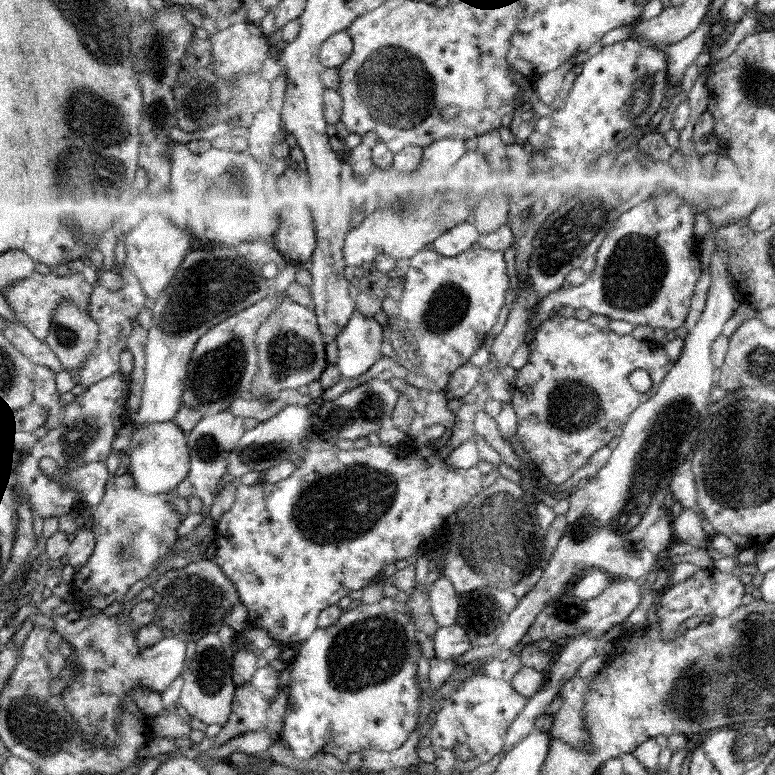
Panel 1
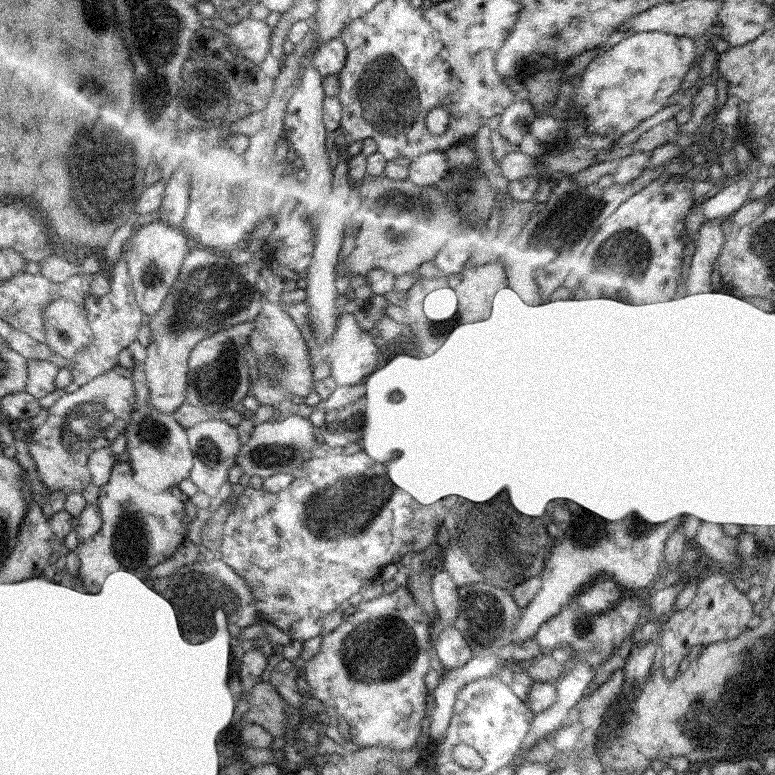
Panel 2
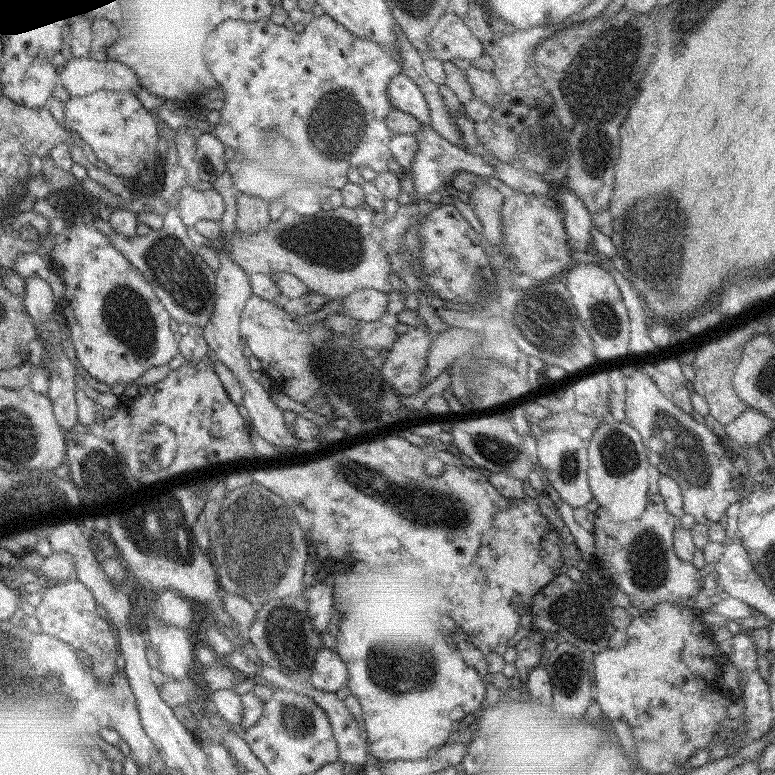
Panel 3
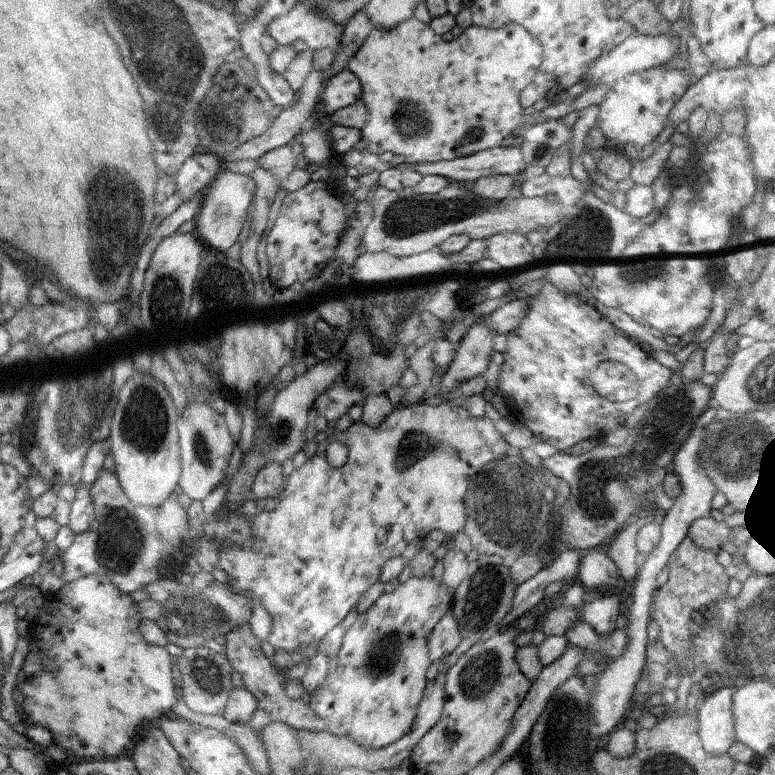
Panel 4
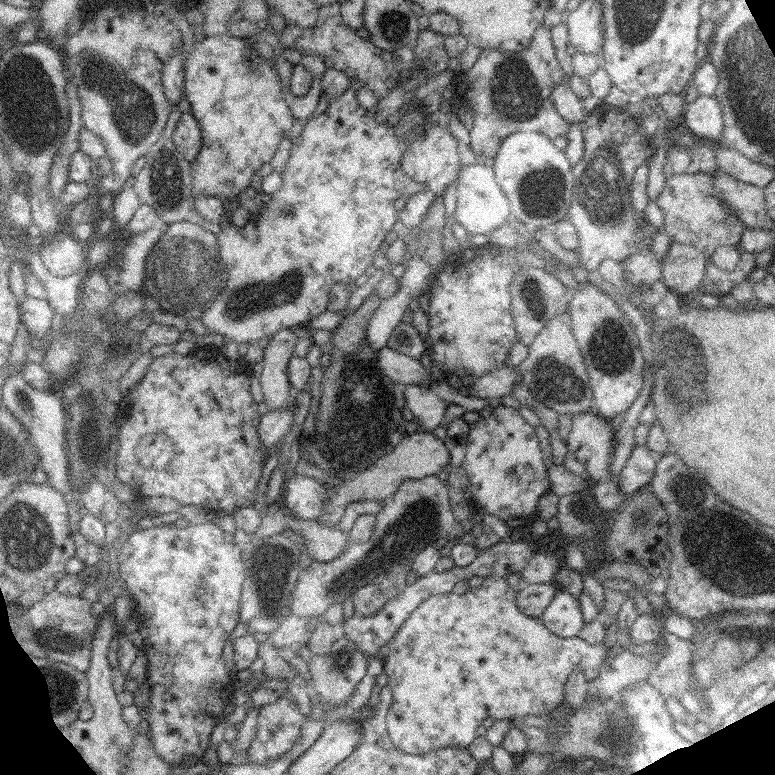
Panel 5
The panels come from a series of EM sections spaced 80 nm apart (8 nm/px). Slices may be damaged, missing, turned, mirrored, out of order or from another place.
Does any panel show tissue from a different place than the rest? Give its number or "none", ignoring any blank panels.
none

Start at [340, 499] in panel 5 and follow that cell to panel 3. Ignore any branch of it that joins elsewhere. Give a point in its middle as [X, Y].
[366, 305]

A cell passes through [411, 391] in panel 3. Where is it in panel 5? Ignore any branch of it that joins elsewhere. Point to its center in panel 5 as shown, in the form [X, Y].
[429, 411]

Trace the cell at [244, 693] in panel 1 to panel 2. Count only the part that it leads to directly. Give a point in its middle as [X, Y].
[268, 708]

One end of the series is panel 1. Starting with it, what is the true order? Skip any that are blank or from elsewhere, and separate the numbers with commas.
1, 2, 3, 4, 5

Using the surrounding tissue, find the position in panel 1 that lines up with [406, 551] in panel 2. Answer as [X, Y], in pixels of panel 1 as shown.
[412, 554]

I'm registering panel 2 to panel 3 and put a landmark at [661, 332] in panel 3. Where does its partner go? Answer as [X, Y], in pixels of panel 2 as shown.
[99, 279]

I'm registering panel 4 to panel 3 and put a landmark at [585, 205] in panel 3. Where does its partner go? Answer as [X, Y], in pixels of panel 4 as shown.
[177, 174]

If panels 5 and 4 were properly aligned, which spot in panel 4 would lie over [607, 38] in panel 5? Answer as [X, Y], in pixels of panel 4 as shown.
[17, 538]

